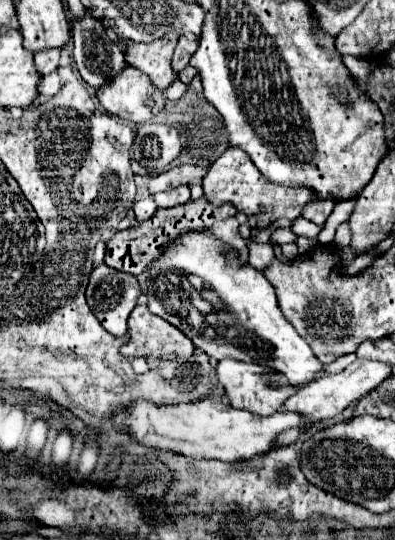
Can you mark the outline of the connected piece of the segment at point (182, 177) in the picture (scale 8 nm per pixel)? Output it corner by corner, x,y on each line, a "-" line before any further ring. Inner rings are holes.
195,165
173,167
165,173
151,177
149,183
147,183
147,191
153,195
153,193
159,193
159,191
179,187
179,185
193,185
195,181
201,181
205,177
205,173
207,173
205,167
195,167

